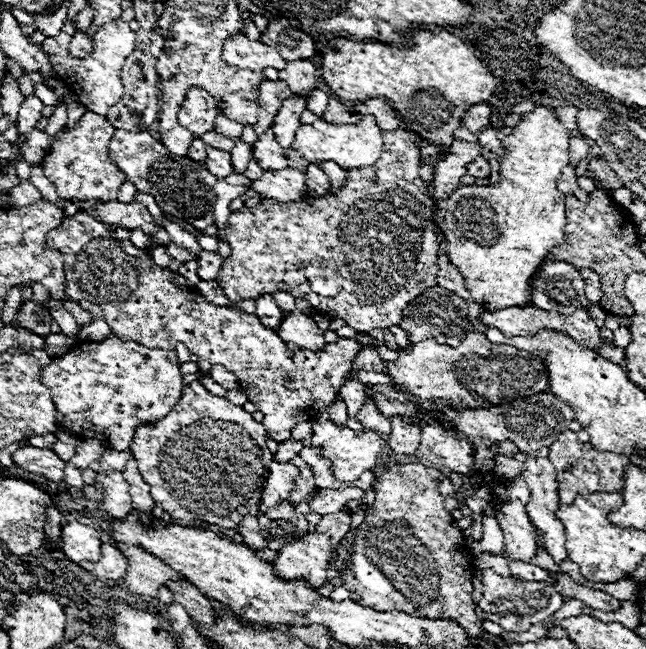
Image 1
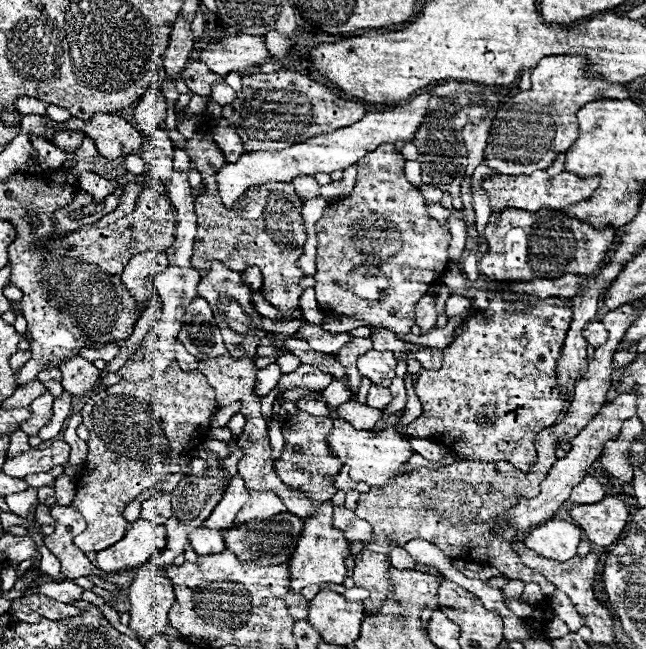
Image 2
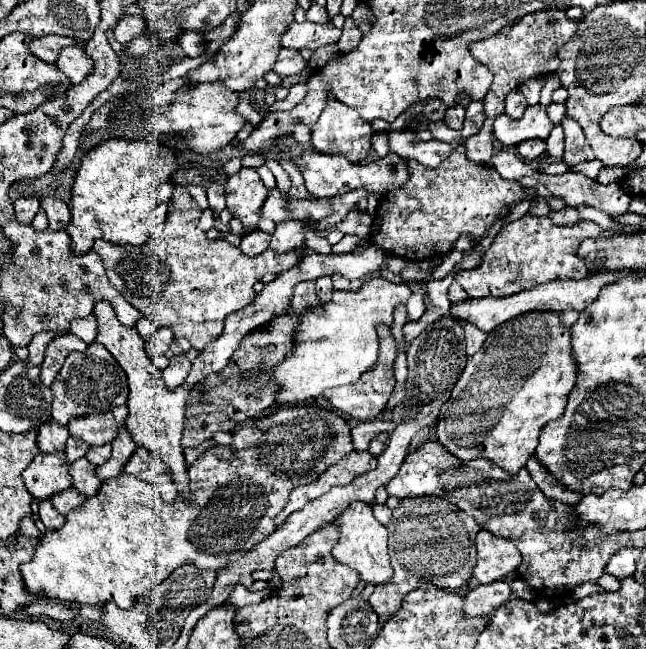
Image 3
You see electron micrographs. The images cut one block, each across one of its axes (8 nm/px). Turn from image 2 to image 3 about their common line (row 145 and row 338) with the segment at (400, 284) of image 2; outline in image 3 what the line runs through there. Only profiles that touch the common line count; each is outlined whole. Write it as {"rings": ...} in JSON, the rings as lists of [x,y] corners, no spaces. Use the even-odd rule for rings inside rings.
{"rings":[[[382,326],[380,330],[380,356],[378,356],[378,364],[376,368],[364,372],[360,376],[360,380],[356,384],[346,384],[346,386],[338,386],[338,388],[330,388],[324,392],[324,396],[332,402],[334,408],[338,408],[340,412],[356,418],[356,420],[374,420],[386,406],[390,392],[394,388],[394,374],[392,374],[392,364],[394,364],[394,356],[396,356],[396,344],[394,338],[390,336],[390,332]]]}

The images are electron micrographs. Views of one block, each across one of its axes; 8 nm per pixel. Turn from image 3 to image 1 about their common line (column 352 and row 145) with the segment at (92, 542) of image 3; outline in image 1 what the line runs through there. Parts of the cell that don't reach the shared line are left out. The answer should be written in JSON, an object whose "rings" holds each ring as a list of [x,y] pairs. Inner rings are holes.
{"rings":[[[414,30],[414,42],[404,48],[382,42],[352,42],[346,38],[334,38],[322,52],[322,80],[330,90],[342,98],[363,102],[368,98],[388,98],[396,102],[396,110],[426,142],[446,144],[446,150],[438,156],[446,156],[454,142],[452,132],[460,126],[462,114],[472,106],[486,102],[494,90],[494,76],[472,50],[454,34],[446,30]]]}

